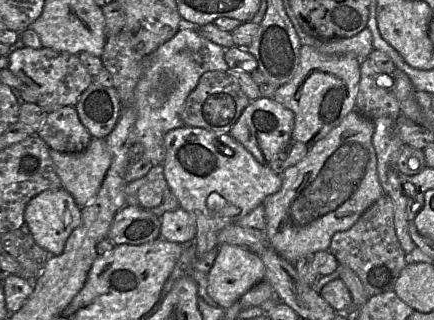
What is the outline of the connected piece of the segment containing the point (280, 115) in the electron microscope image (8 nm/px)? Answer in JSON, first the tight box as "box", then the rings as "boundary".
{"box":[229,97,294,166],"boundary":[[[260,97],[244,109],[229,134],[241,143],[262,165],[268,166],[292,139],[294,113],[272,98]]]}

